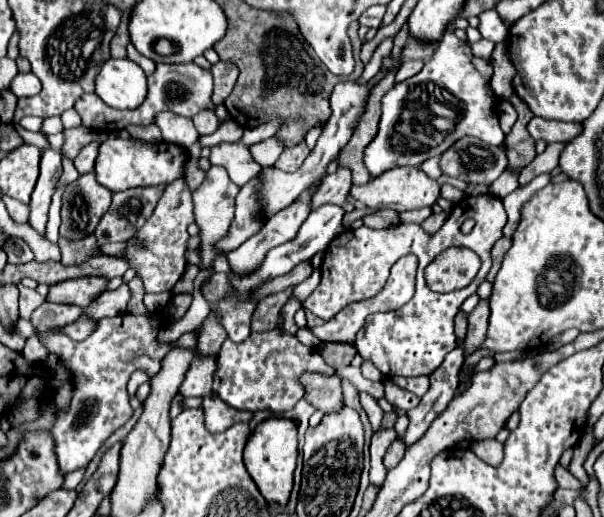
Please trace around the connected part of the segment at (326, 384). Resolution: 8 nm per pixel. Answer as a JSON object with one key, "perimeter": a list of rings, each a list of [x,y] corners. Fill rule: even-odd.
{"perimeter":[[[306,374],[302,376],[306,386],[306,400],[324,414],[332,410],[340,410],[344,406],[340,378],[338,376],[320,376],[320,374]]]}

